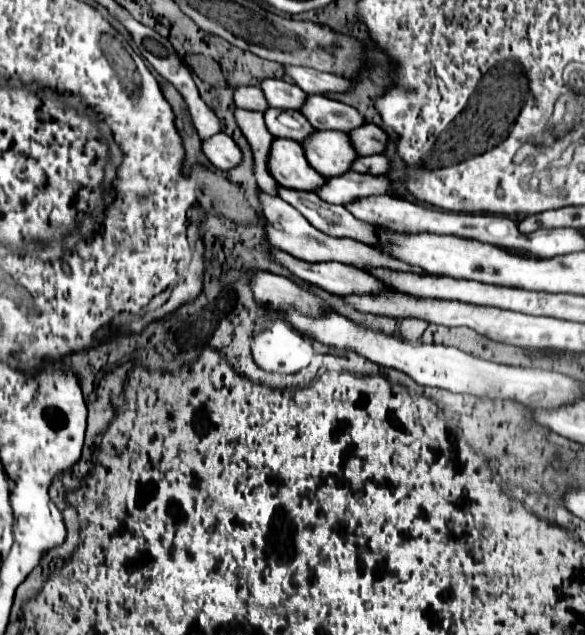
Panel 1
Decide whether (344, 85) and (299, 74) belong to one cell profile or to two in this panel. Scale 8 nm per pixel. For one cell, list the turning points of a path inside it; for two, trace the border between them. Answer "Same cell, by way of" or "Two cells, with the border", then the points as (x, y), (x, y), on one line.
Same cell, by way of (322, 83)

